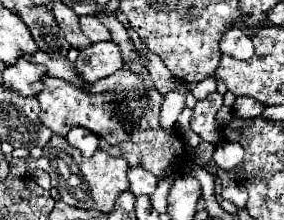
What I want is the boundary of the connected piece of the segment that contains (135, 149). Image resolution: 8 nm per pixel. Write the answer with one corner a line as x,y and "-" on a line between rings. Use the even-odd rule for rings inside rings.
145,89
145,91
147,91
147,97
143,97
139,101
141,101
141,105
149,105
149,109
141,117
139,127
135,127
135,131
129,135
129,139
125,143
121,143
121,145
107,145
107,141
99,139
99,147
105,149
113,157
127,159
129,167
143,167
143,169
151,171
153,175
161,175
163,169
167,169
169,165
175,165
179,161
179,157
187,157
187,155
185,155
185,145
179,139
179,135
167,133
161,127
161,123
159,123
159,109
161,109
163,95
157,89

